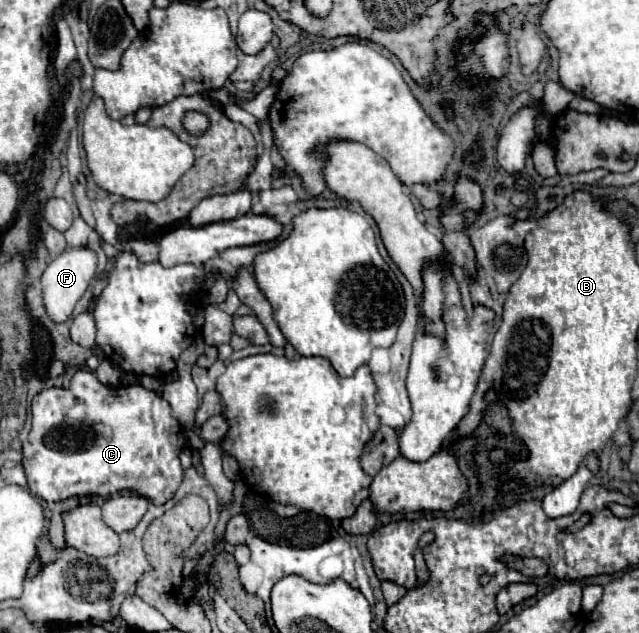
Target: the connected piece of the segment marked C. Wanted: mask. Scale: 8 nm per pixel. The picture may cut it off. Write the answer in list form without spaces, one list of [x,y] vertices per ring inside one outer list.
[[[78,371],[68,389],[52,387],[32,399],[32,431],[24,443],[24,471],[30,493],[48,503],[56,503],[74,495],[112,495],[134,489],[138,495],[152,499],[154,505],[162,505],[182,481],[182,465],[178,459],[178,453],[186,444],[182,431],[160,393],[140,385],[106,387],[92,371]]]

